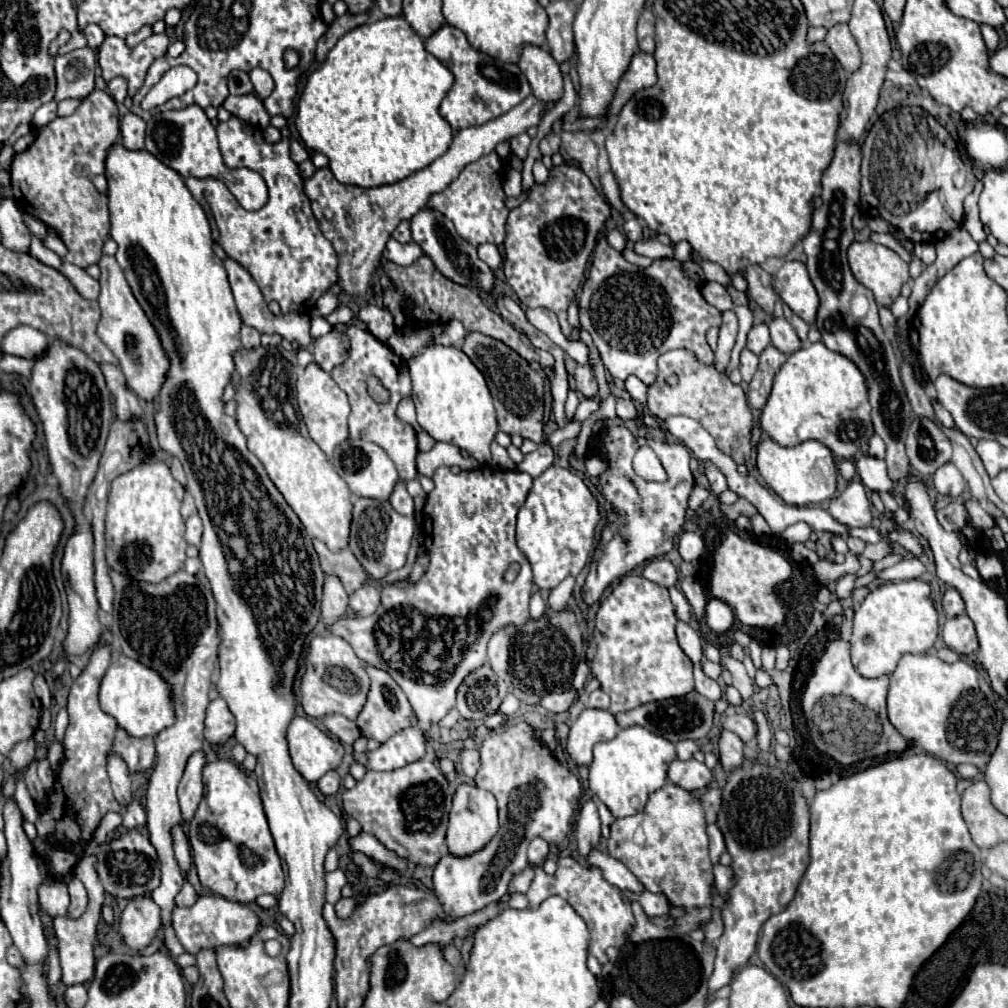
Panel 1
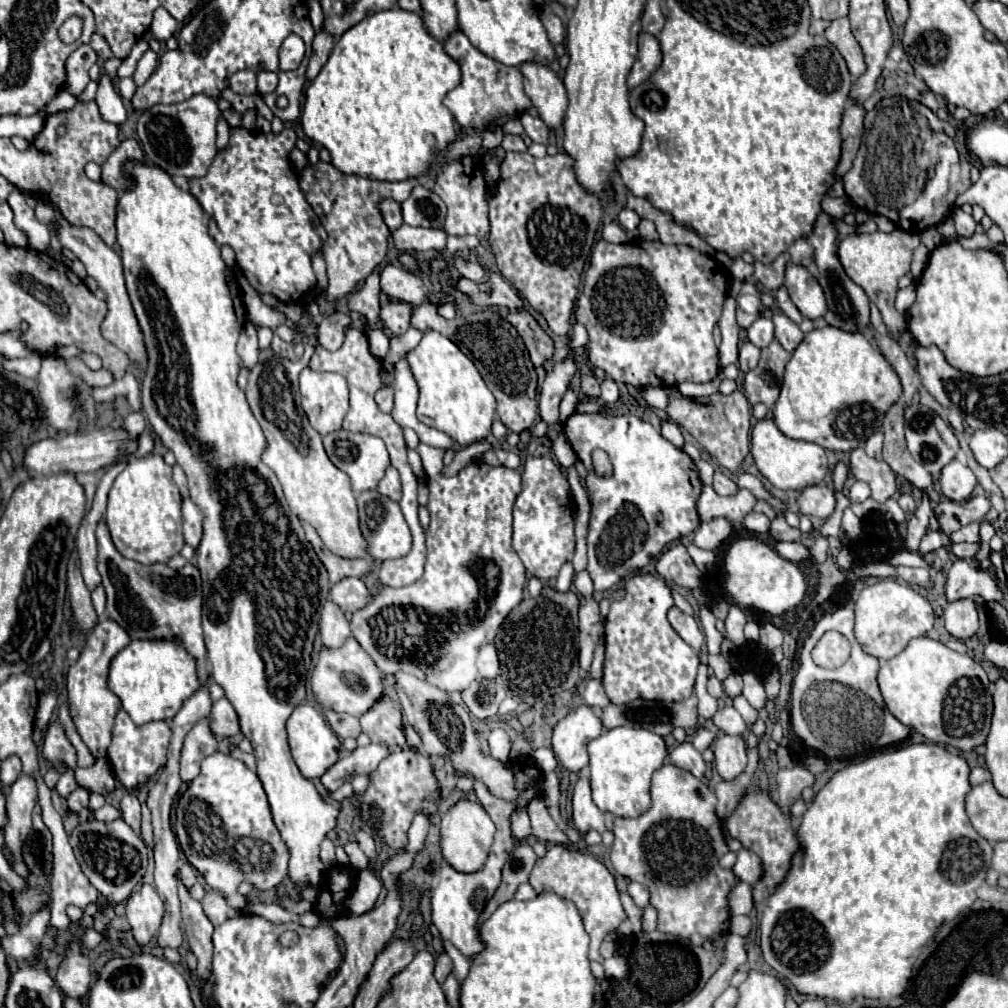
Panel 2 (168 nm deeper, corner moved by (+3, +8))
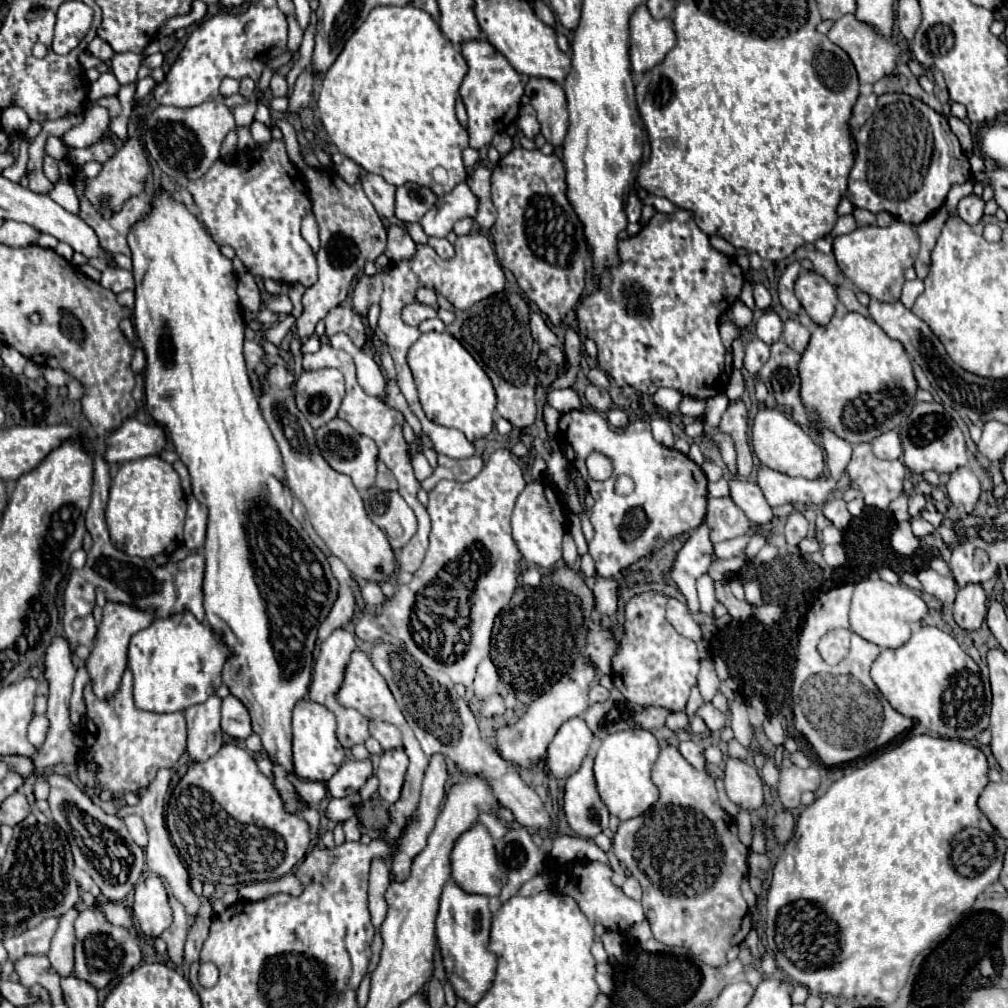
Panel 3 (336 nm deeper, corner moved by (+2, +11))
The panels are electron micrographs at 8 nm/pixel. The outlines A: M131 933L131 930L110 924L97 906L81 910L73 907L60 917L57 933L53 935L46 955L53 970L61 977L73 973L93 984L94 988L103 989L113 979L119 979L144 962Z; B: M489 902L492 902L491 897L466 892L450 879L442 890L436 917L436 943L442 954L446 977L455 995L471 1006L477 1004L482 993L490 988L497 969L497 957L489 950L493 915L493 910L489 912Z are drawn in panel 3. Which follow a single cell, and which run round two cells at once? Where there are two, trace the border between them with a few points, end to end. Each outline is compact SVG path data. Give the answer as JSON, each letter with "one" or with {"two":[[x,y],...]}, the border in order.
{"A":{"two":[[80,910],[73,921],[75,937],[73,972]]},"B":"one"}

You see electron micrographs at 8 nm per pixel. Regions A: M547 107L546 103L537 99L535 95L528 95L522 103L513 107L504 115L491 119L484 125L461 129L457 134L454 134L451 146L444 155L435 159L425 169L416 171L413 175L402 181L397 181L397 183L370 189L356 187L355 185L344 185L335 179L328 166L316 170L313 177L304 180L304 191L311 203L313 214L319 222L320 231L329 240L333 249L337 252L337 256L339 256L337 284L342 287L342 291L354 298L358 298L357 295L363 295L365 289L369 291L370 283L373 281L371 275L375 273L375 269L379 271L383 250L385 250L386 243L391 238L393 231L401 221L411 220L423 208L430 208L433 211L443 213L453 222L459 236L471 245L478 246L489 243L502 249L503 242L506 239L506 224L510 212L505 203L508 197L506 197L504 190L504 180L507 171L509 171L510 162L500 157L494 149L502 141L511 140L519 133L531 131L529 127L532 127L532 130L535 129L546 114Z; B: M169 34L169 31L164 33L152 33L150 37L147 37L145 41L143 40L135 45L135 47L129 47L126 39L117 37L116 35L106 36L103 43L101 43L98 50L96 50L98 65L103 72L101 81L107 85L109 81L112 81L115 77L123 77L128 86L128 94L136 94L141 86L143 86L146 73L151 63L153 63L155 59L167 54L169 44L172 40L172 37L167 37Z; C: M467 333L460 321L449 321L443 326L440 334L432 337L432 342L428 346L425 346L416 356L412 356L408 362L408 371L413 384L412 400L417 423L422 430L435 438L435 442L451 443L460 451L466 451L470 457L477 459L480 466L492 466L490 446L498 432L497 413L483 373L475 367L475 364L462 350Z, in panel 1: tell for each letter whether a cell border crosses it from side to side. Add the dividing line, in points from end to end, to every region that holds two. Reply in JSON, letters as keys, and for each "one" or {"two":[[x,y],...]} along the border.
{"A":{"two":[[493,150],[469,162],[444,188],[435,192],[426,201],[426,207]]},"B":"one","C":{"two":[[431,343],[446,346],[461,348]]}}

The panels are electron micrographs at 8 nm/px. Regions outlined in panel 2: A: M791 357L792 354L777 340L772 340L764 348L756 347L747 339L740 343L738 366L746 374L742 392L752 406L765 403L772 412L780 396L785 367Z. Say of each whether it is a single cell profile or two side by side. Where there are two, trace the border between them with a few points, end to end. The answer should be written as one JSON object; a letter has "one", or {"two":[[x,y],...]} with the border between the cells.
{"A":{"two":[[761,348],[756,365],[745,373]]}}

